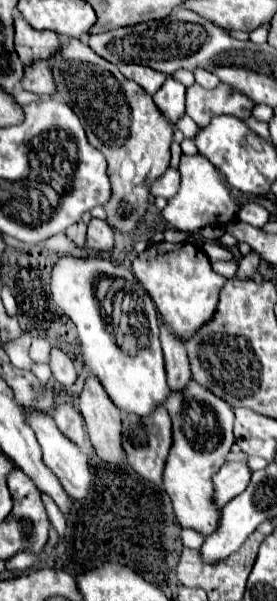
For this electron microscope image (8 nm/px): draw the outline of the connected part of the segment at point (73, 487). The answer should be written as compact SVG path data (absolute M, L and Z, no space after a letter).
M28 416L26 420L28 420L28 424L32 426L32 430L34 430L36 438L38 438L44 462L58 476L58 480L64 486L64 490L68 492L68 496L74 498L74 500L86 500L88 494L90 494L92 480L94 480L88 456L56 428L56 424L54 424L54 420L50 416Z

